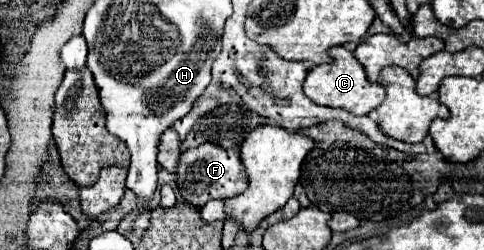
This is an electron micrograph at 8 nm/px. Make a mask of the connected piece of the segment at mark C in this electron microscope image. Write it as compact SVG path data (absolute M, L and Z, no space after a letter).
M333 47L329 49L329 55L333 57L333 63L313 67L307 73L307 79L303 83L303 91L311 101L315 101L317 105L349 109L351 113L357 113L357 115L367 115L369 111L377 109L381 101L385 101L385 87L379 83L371 83L367 79L363 65L357 61L357 57L353 57L349 49Z

